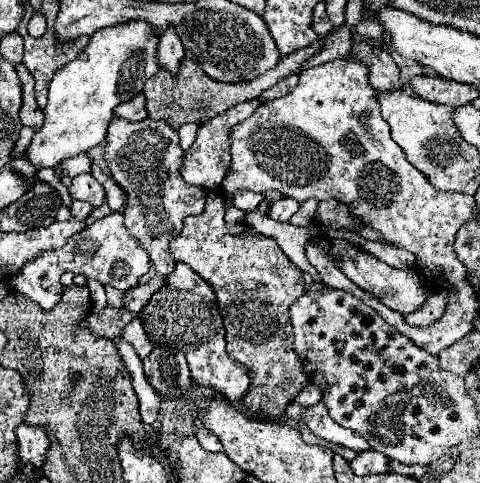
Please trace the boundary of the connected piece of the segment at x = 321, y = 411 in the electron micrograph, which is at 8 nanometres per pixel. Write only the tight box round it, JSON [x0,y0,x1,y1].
[286,403,371,452]

